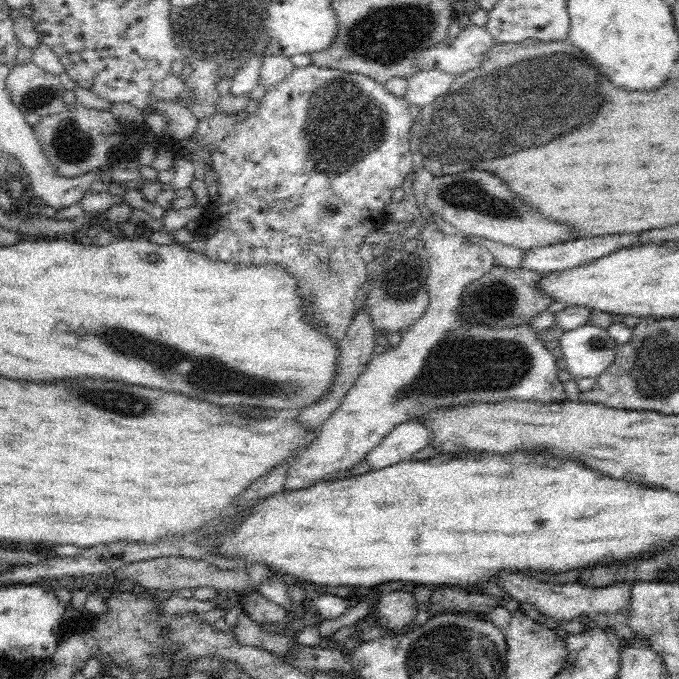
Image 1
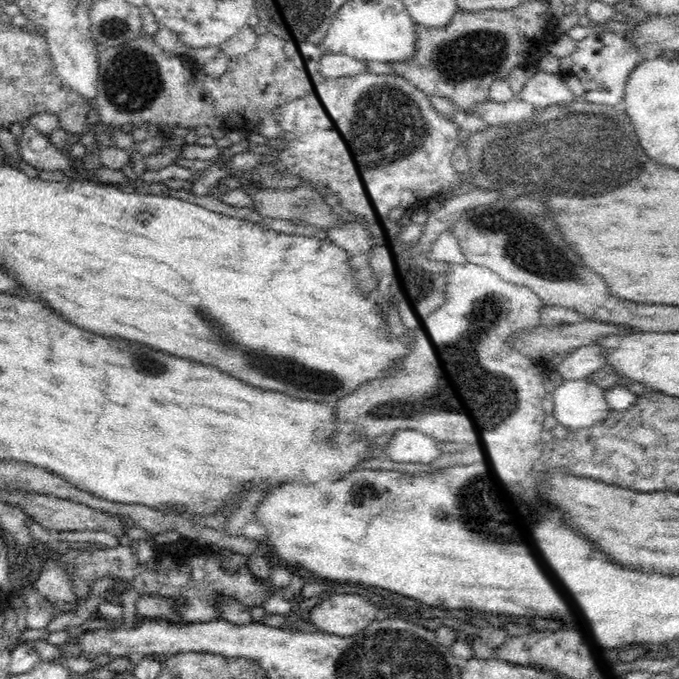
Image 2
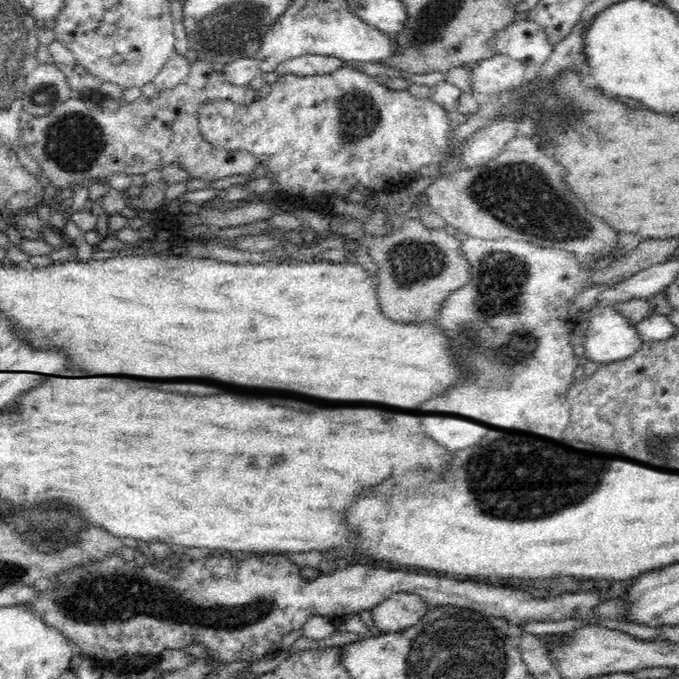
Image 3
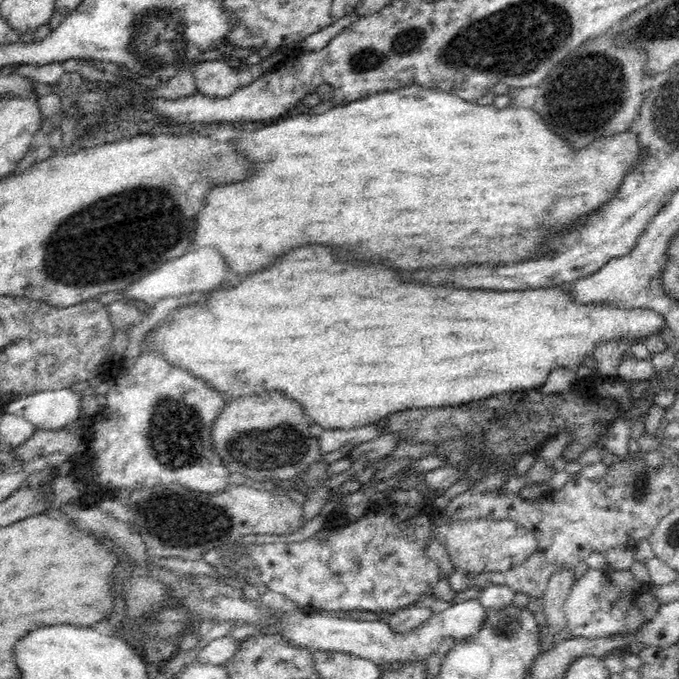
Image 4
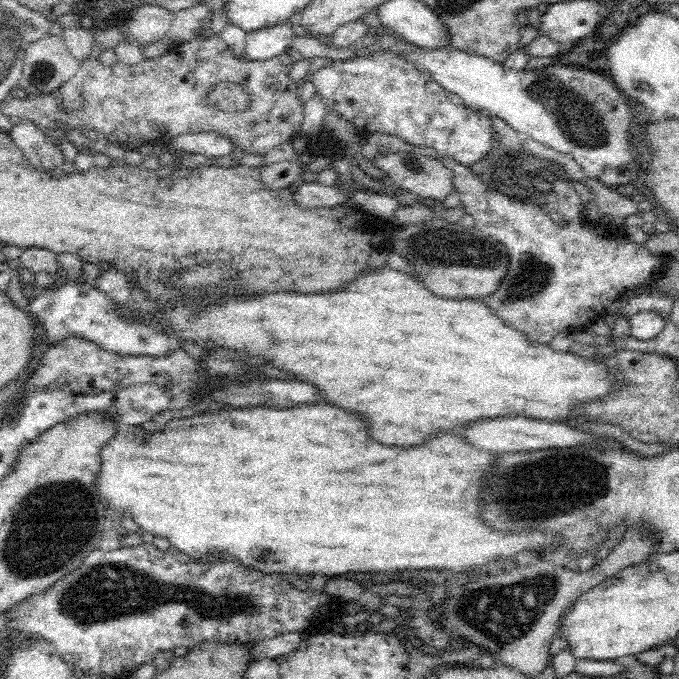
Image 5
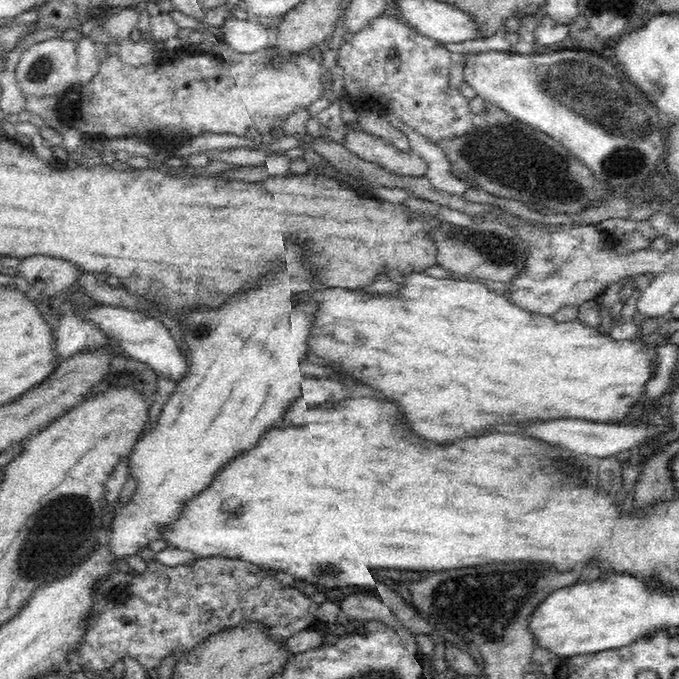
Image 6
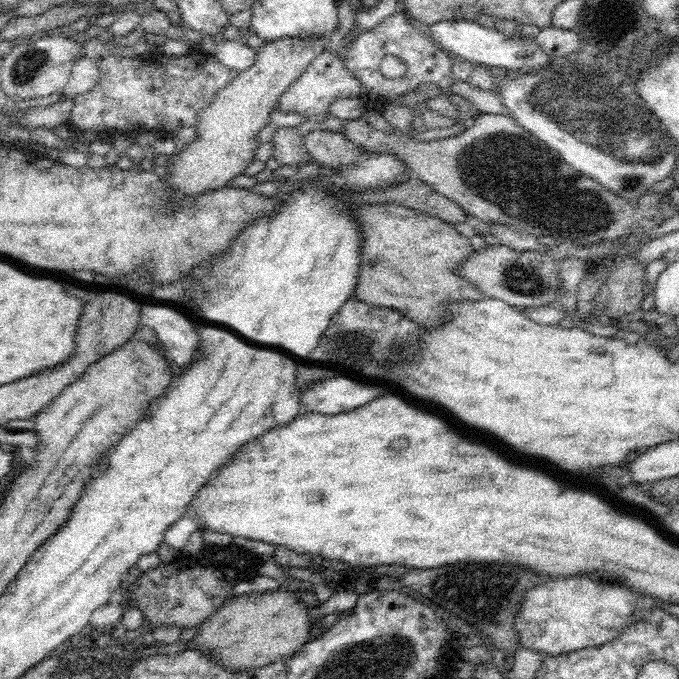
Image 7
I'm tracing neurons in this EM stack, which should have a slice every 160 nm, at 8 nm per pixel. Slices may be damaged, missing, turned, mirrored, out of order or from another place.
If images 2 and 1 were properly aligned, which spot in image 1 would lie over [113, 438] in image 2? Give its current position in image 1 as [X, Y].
[133, 489]

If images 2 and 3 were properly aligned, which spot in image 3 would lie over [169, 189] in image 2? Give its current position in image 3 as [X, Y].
[131, 243]

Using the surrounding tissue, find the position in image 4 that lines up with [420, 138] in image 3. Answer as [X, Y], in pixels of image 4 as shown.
[301, 558]

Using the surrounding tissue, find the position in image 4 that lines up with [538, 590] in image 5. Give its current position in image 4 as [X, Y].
[95, 134]

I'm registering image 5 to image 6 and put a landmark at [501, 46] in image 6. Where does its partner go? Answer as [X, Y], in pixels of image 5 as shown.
[504, 56]

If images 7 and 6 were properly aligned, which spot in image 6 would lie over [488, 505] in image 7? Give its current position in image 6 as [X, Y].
[475, 518]

